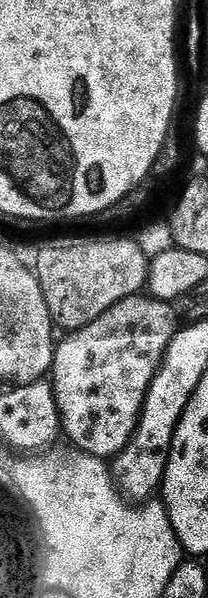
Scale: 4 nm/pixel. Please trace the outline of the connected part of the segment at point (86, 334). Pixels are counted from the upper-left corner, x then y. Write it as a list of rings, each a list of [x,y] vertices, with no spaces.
[[[146,293],[129,295],[124,301],[112,305],[96,321],[78,331],[69,332],[66,339],[59,338],[54,349],[52,382],[57,393],[58,408],[62,413],[62,427],[77,450],[94,455],[97,459],[113,460],[128,445],[138,427],[138,418],[145,403],[149,386],[156,377],[169,343],[180,327],[180,322],[169,302],[155,299]]]

